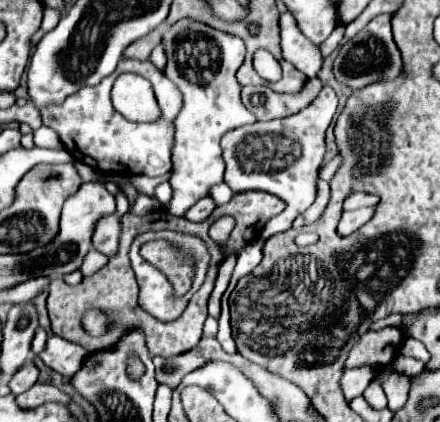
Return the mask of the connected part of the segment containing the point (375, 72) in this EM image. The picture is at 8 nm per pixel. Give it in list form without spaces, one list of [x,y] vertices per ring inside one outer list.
[[[376,16],[372,18],[362,32],[358,32],[352,40],[348,40],[336,60],[334,60],[334,76],[340,84],[348,86],[350,90],[362,90],[374,82],[384,82],[384,80],[394,80],[402,74],[402,56],[392,40],[392,30],[390,30],[390,16]]]

